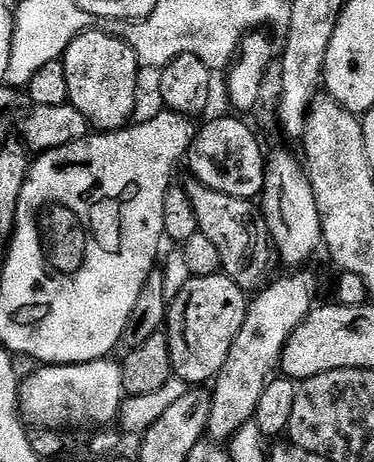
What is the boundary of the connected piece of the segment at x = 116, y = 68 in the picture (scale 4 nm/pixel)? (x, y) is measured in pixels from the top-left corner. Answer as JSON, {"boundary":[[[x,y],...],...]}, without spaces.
{"boundary":[[[108,29],[85,30],[77,34],[73,39],[70,37],[64,43],[64,53],[59,61],[63,64],[67,76],[67,92],[69,93],[68,105],[76,108],[81,113],[82,119],[98,122],[98,127],[105,130],[116,130],[128,123],[133,114],[133,93],[137,90],[137,69],[139,63],[132,48],[126,44],[124,39],[111,33]]]}

